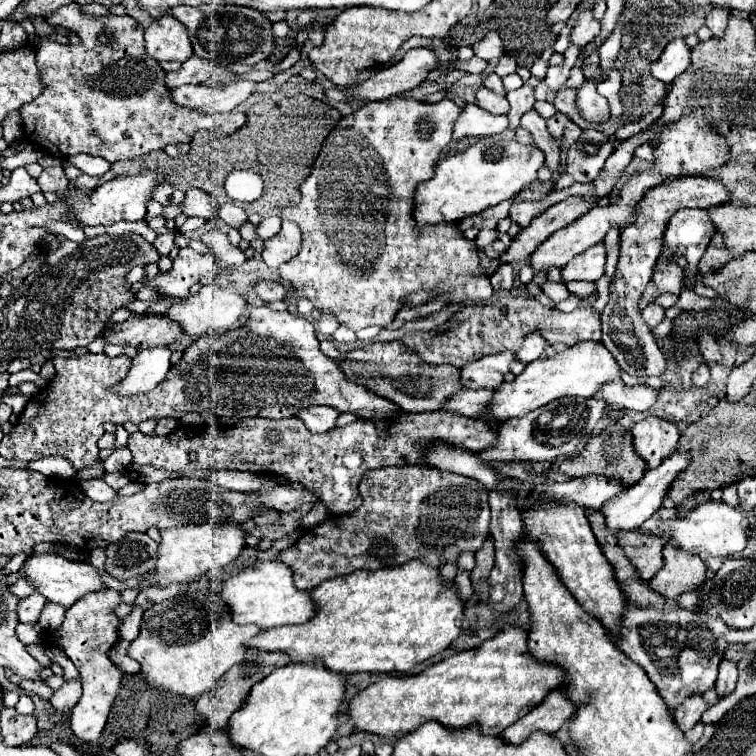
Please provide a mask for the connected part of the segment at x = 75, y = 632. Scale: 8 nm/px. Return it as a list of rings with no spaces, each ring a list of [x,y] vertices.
[[[103,588],[99,592],[89,592],[83,598],[79,598],[73,606],[67,608],[65,618],[61,626],[53,632],[49,632],[51,644],[61,648],[67,658],[75,664],[81,676],[81,686],[83,686],[83,696],[79,704],[71,712],[71,730],[77,738],[95,744],[101,736],[101,730],[107,722],[109,708],[117,696],[123,672],[111,664],[107,652],[111,646],[119,642],[119,624],[121,618],[113,614],[113,608],[121,602],[121,594],[113,588]]]

